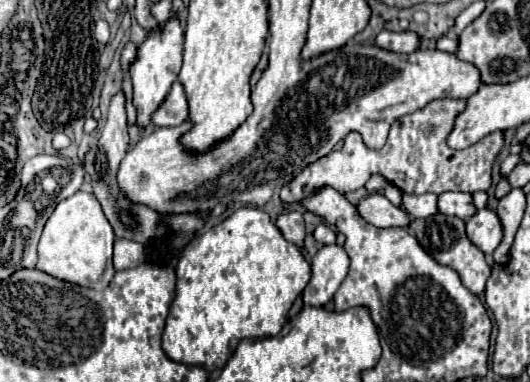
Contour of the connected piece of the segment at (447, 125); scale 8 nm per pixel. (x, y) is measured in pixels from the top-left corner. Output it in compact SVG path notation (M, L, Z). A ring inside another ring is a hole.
M435 99L423 109L399 117L389 131L387 143L379 151L371 151L363 145L361 135L351 132L343 139L341 149L333 149L325 157L307 165L293 181L281 189L283 203L299 203L309 195L309 189L319 189L331 185L339 193L349 193L367 183L371 175L383 175L391 185L399 187L403 193L445 193L445 191L487 191L491 187L491 169L503 151L505 131L489 133L479 143L457 151L447 145L447 137L453 131L455 119L465 111L465 99Z

